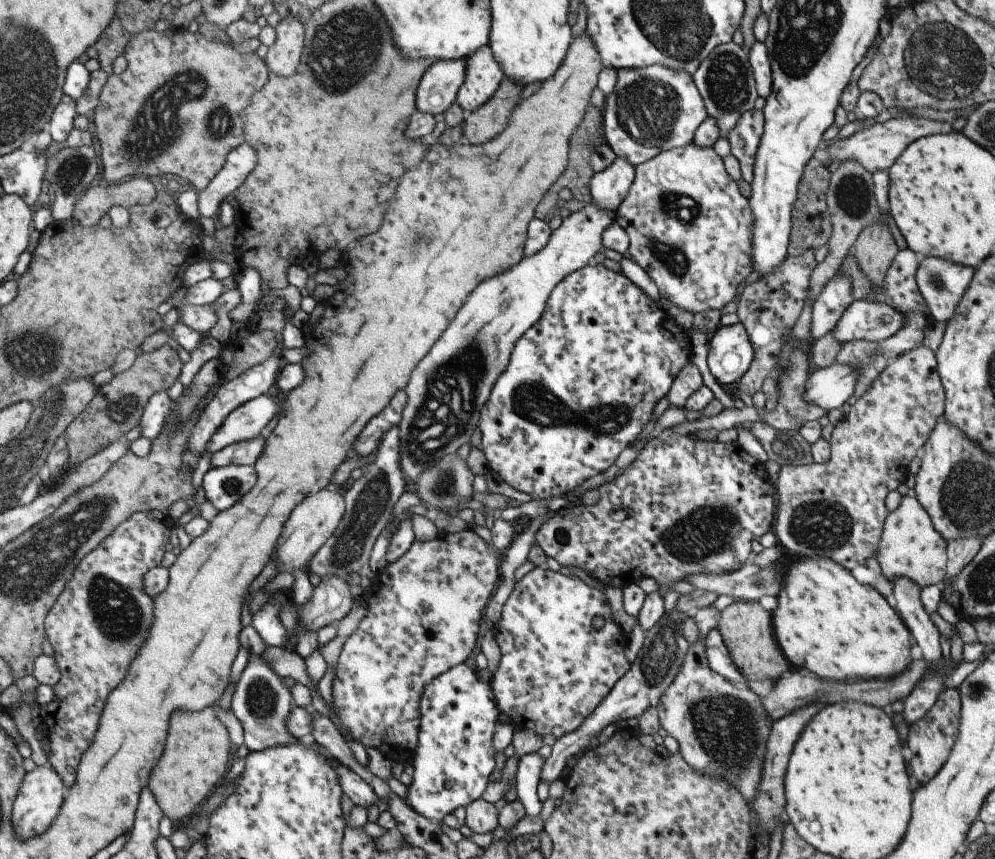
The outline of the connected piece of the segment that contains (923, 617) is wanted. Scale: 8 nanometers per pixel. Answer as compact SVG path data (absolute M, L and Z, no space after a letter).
M895 578L891 600L895 602L894 611L907 627L915 646L921 650L921 658L927 666L933 666L941 656L940 634L919 602L920 590L915 582L907 578Z

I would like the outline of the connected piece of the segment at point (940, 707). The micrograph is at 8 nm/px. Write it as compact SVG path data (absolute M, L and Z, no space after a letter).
M946 688L942 693L939 693L929 710L908 726L906 742L909 752L911 752L909 766L911 767L912 775L915 776L920 784L929 782L947 760L949 750L955 744L955 736L957 736L959 709L960 698L958 690Z

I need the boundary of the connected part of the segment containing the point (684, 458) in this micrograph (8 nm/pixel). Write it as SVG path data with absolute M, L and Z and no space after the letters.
M669 429L662 430L655 438L647 440L645 446L639 450L637 458L625 467L625 470L612 478L608 483L598 487L599 500L595 505L586 506L581 503L571 503L562 509L552 511L547 522L541 523L534 533L534 540L539 544L546 556L549 556L559 566L576 567L587 575L601 582L605 587L623 588L628 584L637 583L643 578L653 578L658 584L671 586L675 582L683 582L690 574L729 574L739 570L745 563L751 551L751 541L757 540L765 532L771 531L773 523L773 506L775 504L774 486L769 481L763 465L759 465L753 457L746 455L737 444L725 444L717 441L679 436Z

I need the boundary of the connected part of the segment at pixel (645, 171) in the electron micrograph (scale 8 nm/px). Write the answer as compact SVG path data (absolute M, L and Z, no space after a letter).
M691 143L678 149L660 152L651 160L638 164L634 167L634 177L629 190L627 190L627 196L621 200L614 212L614 221L628 236L627 255L630 255L631 260L647 273L657 287L658 293L663 298L667 298L679 310L687 310L687 312L695 314L705 312L705 310L720 310L727 307L736 299L745 279L753 272L753 268L751 268L751 222L753 222L751 210L749 210L747 199L739 193L736 182L727 176L722 158L719 158L712 148L699 148Z

